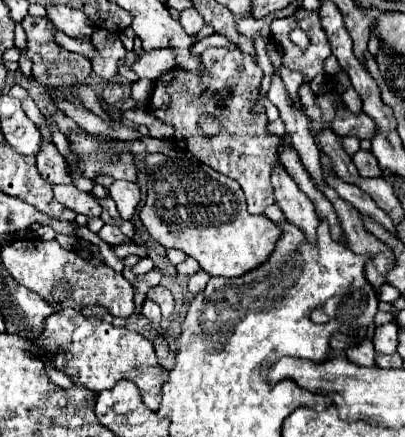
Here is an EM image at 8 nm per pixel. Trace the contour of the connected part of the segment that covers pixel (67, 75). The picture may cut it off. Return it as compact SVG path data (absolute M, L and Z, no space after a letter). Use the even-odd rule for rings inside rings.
M26 16L22 20L22 28L24 28L26 36L28 36L28 46L26 46L26 54L24 56L32 62L32 78L50 96L50 100L68 100L68 102L80 104L78 88L86 82L86 78L92 72L90 60L86 56L68 52L66 48L58 46L54 42L54 26L52 26L50 20Z

